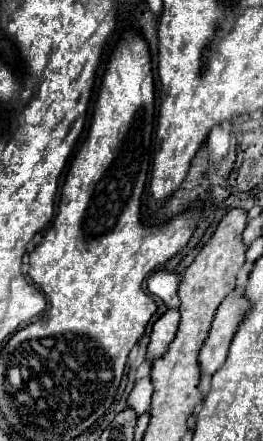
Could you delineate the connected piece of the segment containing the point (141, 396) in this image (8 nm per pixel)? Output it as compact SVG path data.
M143 377L135 383L133 387L133 393L129 395L129 401L131 407L135 409L137 415L145 413L149 409L149 401L151 401L151 395L153 395L153 381L149 377Z

